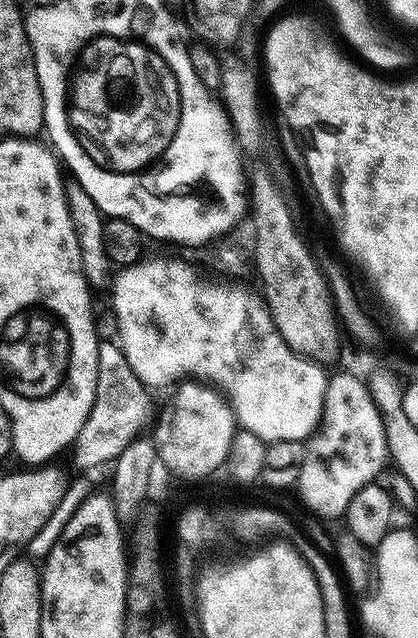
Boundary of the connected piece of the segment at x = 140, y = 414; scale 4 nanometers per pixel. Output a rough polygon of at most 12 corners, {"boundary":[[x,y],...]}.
{"boundary":[[101,342],[94,405],[70,448],[111,464],[148,419],[149,388]]}

